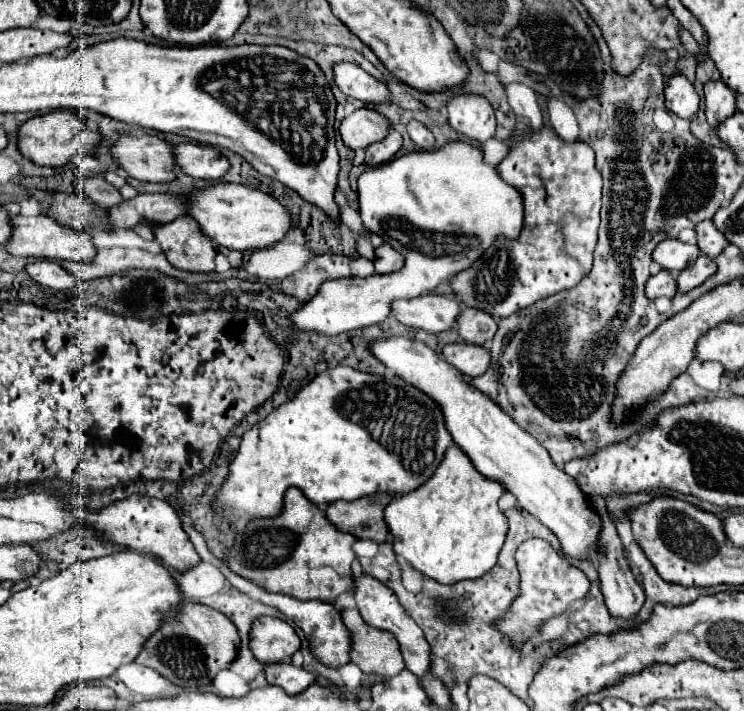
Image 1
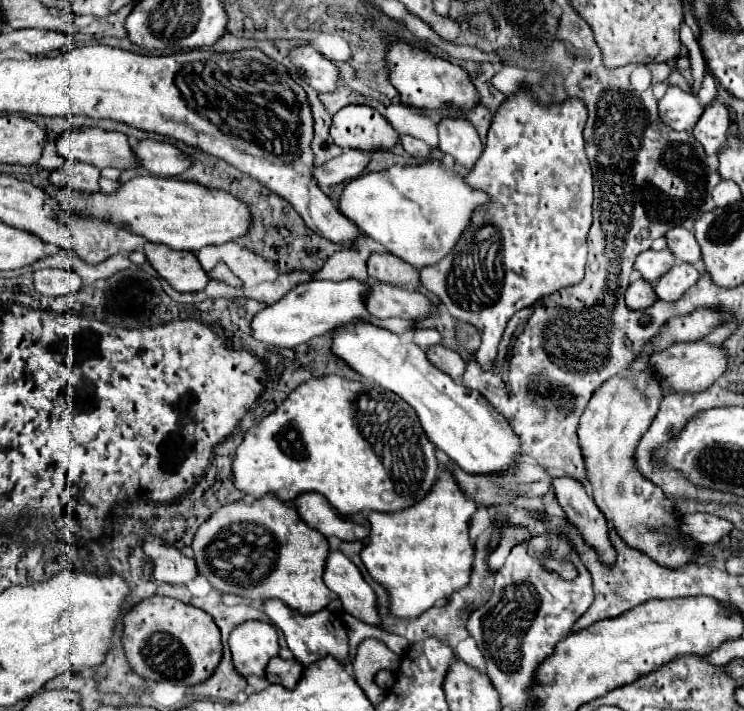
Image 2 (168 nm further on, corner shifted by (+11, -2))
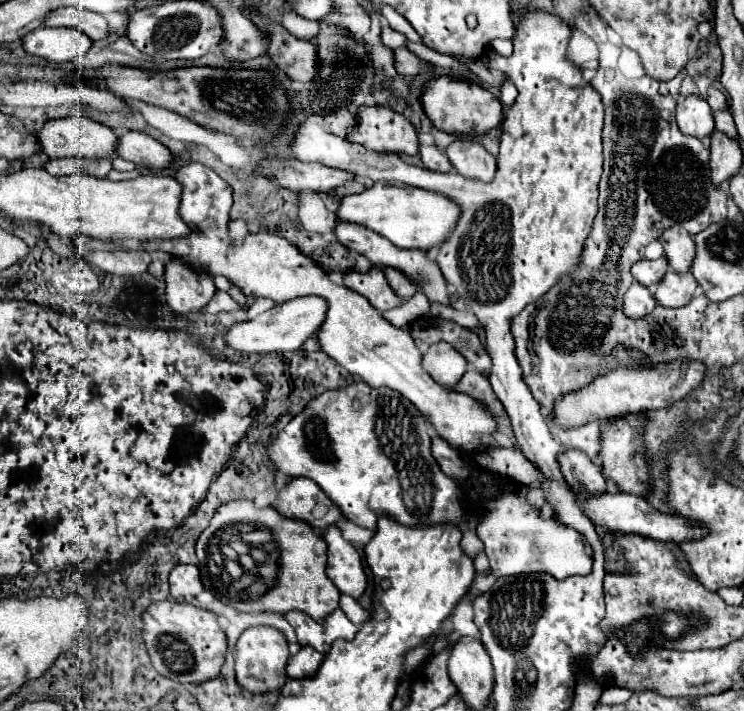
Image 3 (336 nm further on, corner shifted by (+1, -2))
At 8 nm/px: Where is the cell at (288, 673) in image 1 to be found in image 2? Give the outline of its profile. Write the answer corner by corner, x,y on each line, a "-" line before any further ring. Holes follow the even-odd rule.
274,657
274,659
270,659
270,663
266,667
266,679
270,683
286,685
286,689
292,689
292,687
296,687
302,671
304,671
304,665
300,665
300,661
296,661
296,659
286,661
286,659

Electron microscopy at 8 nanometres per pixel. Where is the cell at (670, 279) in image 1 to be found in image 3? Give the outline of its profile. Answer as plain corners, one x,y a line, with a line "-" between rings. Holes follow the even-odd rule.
632,283
632,287
624,295
624,313
632,319
642,319
654,311
658,303
654,301
654,295
648,287

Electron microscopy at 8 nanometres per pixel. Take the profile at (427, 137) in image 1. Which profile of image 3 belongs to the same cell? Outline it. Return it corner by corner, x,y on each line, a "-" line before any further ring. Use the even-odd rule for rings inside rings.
420,143
420,157
422,157
422,163
426,169
430,171
440,171
440,173
448,173
450,171
450,161
448,157
438,151
436,145
426,145
426,143

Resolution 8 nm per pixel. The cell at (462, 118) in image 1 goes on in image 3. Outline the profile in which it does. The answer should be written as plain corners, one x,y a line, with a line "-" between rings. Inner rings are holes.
458,139
452,145
448,145
446,155
460,175
470,179
480,179
480,181
494,179
496,157
492,157
482,147
482,143
472,139

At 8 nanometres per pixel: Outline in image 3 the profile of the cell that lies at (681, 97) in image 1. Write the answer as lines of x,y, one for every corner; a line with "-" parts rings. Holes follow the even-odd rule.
688,95
678,101
676,107
676,121
682,133
692,137
708,137
714,131
714,119
712,109
708,101
700,95

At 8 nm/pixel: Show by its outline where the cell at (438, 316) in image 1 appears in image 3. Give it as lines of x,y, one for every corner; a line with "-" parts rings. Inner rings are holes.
376,267
370,269
368,273
348,271
344,285
348,285
352,291
364,295
372,303
372,307
376,307
382,313
386,313
386,311
390,311
390,309
394,309
394,307
404,303
402,297
398,297
390,289
382,269
376,269

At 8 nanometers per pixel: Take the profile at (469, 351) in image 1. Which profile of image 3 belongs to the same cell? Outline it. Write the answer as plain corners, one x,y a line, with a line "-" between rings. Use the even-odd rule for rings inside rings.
440,341
428,347
422,357
422,367
442,387
452,389
466,371
466,359
452,345

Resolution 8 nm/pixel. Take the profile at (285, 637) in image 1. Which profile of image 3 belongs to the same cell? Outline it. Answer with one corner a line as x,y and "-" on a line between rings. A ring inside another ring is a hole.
250,627
246,629
238,643
236,643
236,679
244,691
250,693
266,693
266,691
278,691
286,683
286,661
290,657
288,653
288,641
284,633
280,633
274,627

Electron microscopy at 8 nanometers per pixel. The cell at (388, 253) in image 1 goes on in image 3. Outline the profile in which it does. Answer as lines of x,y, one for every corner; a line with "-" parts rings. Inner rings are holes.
382,267
390,287
396,291
396,295
400,295
402,299
410,299
416,291
418,291
418,285
414,281
410,281
410,277
406,277
406,273
402,273
400,269
394,269
394,267

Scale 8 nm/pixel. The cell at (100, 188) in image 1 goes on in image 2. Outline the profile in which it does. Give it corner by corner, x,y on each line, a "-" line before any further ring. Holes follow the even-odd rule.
66,161
66,165
62,169
52,171
48,179
56,187
72,185
80,191
100,191
98,177
100,177
100,171
96,167
82,161

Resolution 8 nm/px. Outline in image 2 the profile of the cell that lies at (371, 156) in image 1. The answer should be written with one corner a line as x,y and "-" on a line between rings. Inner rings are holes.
352,149
326,161
322,167
314,167
312,177
318,183
318,187
336,187
344,181
360,177
366,165
368,165
368,153

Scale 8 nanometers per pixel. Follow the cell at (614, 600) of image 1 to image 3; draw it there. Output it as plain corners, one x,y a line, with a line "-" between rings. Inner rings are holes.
580,451
560,453
560,471
570,485
582,485
586,493
604,493
606,483
600,469

